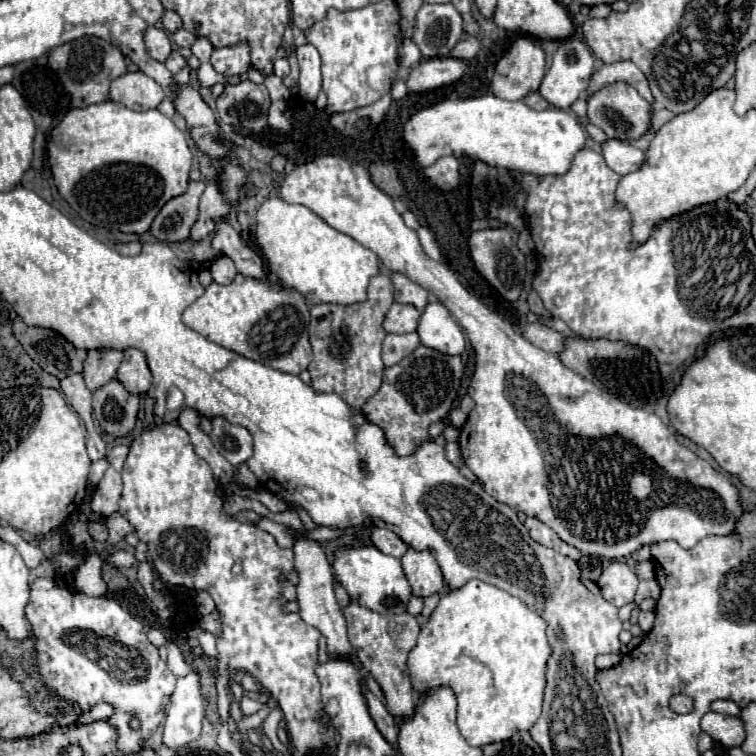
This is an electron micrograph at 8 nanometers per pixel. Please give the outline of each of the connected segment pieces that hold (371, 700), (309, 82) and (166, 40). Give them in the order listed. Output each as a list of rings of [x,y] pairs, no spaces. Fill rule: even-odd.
[[[365,690],[365,696],[367,696],[367,706],[369,706],[369,714],[375,722],[375,726],[379,728],[379,732],[383,734],[383,738],[389,742],[389,744],[397,744],[397,722],[395,718],[389,714],[389,710],[385,708],[385,704],[375,698],[369,690]]]
[[[303,44],[297,48],[297,58],[299,58],[299,96],[307,100],[315,100],[319,90],[321,90],[321,58],[315,46]]]
[[[149,26],[145,30],[145,36],[143,36],[143,42],[147,46],[147,52],[151,58],[159,60],[159,62],[165,62],[167,56],[171,54],[171,38],[165,30],[161,28],[155,28],[155,26]]]

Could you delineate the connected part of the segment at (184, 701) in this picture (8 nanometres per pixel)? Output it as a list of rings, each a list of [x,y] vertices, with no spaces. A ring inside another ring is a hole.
[[[193,670],[183,678],[177,678],[177,688],[171,694],[163,744],[169,748],[185,746],[199,738],[205,720],[205,704],[199,688],[199,672]]]

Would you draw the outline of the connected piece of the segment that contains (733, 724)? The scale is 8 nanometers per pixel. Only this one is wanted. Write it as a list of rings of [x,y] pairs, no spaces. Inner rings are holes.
[[[707,712],[701,718],[701,730],[707,732],[713,740],[719,740],[723,746],[733,748],[745,742],[745,726],[739,716],[725,716],[717,712]]]

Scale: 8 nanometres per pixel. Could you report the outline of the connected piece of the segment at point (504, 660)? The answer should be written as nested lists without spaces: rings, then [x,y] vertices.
[[[469,580],[457,590],[449,590],[441,596],[429,622],[421,628],[417,646],[409,654],[407,672],[413,688],[423,694],[429,688],[447,684],[457,696],[457,726],[469,746],[485,746],[491,742],[503,742],[515,732],[531,730],[537,722],[543,706],[543,690],[547,684],[547,660],[551,656],[551,644],[547,642],[547,620],[535,614],[521,598],[499,590],[481,580]]]

